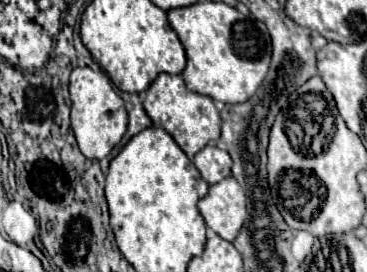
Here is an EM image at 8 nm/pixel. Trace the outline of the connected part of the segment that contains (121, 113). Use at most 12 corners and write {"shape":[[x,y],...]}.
{"shape":[[71,72],[71,124],[85,158],[105,158],[127,110],[105,72]]}

